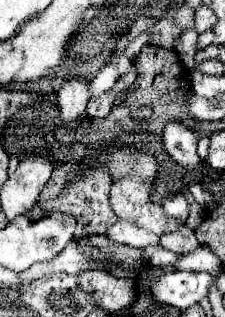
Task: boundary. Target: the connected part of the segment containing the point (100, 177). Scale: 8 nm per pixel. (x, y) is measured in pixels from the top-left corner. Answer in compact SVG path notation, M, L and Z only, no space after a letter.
M64 162L62 166L54 166L52 178L44 186L42 196L38 198L34 208L26 212L26 216L32 222L36 222L38 218L54 214L54 210L62 214L70 214L76 220L74 240L84 240L92 234L106 234L108 228L114 224L114 214L108 206L110 182L112 182L112 176L106 170L106 166L96 168L96 166L86 166L86 164L82 166L76 162Z

